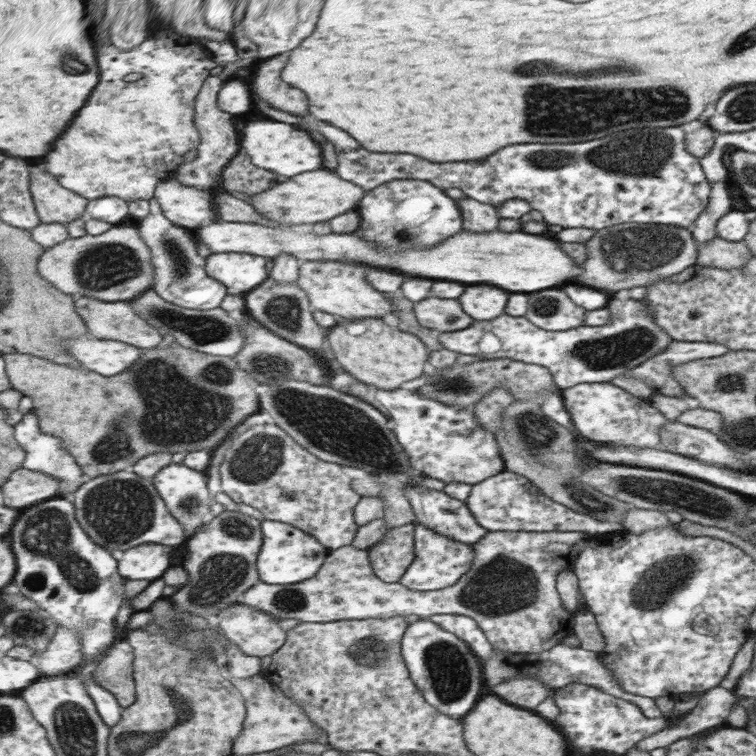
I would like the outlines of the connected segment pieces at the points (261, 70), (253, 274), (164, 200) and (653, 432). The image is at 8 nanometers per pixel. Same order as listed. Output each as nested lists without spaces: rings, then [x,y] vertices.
[[[288,52],[262,60],[253,70],[253,98],[261,98],[274,108],[294,112],[298,116],[308,112],[308,98],[302,90],[286,84],[282,80],[282,68],[288,63]]]
[[[241,252],[211,253],[210,276],[225,284],[230,294],[242,295],[266,280],[266,258]]]
[[[177,178],[163,181],[155,198],[160,201],[165,216],[176,225],[182,224],[182,227],[190,230],[199,230],[217,221],[211,192],[186,186]]]
[[[582,383],[582,384],[578,384],[577,386],[561,390],[560,395],[563,398],[563,405],[565,406],[565,410],[570,414],[571,421],[574,422],[574,424],[576,424],[576,428],[578,428],[578,432],[580,432],[580,434],[582,434],[584,438],[588,438],[588,440],[594,440],[594,442],[606,442],[606,444],[614,444],[614,442],[616,442],[616,446],[636,446],[636,448],[658,448],[658,444],[661,444],[661,435],[660,435],[661,428],[666,423],[669,423],[670,421],[674,421],[674,420],[667,420],[667,418],[657,409],[657,407],[651,402],[649,402],[646,398],[639,398],[637,396],[634,396],[632,393],[626,392],[625,389],[623,389],[622,387],[618,387],[617,385],[612,383]]]

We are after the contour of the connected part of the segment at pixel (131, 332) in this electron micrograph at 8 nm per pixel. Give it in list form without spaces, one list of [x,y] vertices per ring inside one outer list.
[[[84,296],[77,301],[78,312],[89,324],[89,331],[92,336],[104,340],[118,340],[124,343],[133,344],[143,350],[156,348],[164,343],[164,335],[150,321],[142,318],[133,307],[130,301],[106,302]]]

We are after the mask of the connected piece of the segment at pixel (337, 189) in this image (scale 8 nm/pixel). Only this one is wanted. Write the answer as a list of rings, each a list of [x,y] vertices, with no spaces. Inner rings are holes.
[[[318,169],[290,177],[283,180],[282,184],[278,183],[276,188],[250,196],[250,205],[256,208],[256,213],[278,225],[314,225],[353,211],[354,206],[363,200],[364,194],[366,192],[361,185],[336,176],[334,170]]]

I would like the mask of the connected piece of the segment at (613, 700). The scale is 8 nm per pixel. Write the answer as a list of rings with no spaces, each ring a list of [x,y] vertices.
[[[570,684],[556,690],[553,711],[556,724],[562,728],[570,744],[570,754],[578,752],[602,751],[610,754],[626,755],[642,740],[664,730],[670,721],[664,717],[646,717],[637,705],[606,694],[598,688],[586,684]]]

